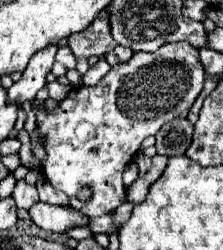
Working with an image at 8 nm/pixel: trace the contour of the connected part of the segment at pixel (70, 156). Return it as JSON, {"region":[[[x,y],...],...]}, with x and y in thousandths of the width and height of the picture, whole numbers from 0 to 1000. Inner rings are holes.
{"region":[[[780,168],[780,176],[735,176],[735,184],[709,192],[700,208],[610,208],[574,248],[520,256],[520,264],[484,288],[484,304],[466,304],[466,320],[448,320],[448,336],[430,336],[430,344],[359,344],[359,352],[332,352],[332,360],[260,416],[260,432],[251,432],[233,456],[197,456],[197,448],[179,440],[179,416],[188,416],[188,408],[152,400],[143,424],[170,432],[170,448],[161,448],[170,512],[179,512],[179,528],[206,544],[206,584],[197,584],[197,592],[206,592],[215,624],[206,624],[206,640],[188,648],[197,712],[206,712],[251,760],[287,768],[287,776],[314,792],[314,824],[323,824],[323,832],[377,848],[377,856],[404,864],[404,872],[422,872],[422,864],[466,864],[466,856],[520,840],[520,832],[538,824],[556,776],[565,776],[565,744],[556,744],[556,728],[547,728],[547,688],[556,688],[556,672],[592,648],[601,616],[628,600],[637,560],[664,552],[664,544],[691,544],[744,488],[771,488],[771,480],[789,480],[789,472],[834,472],[834,464],[843,464],[843,448],[852,448],[870,400],[888,392],[888,376],[897,376],[906,352],[915,352],[915,304],[924,304],[924,296],[915,296],[915,272],[906,272],[906,256],[897,256],[888,200],[879,200],[861,176],[843,176],[843,168]],[[377,744],[404,752],[404,768],[413,768],[413,792],[386,800],[386,808],[368,808],[368,800],[350,792],[350,776],[377,760]]]}

